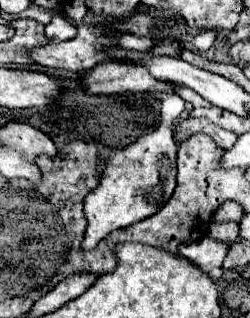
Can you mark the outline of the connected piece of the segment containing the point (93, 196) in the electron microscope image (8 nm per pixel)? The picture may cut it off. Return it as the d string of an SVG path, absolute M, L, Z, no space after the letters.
M149 92L161 102L161 124L156 131L138 137L134 143L120 151L112 151L106 169L102 173L100 185L84 199L84 213L88 219L88 229L82 241L82 249L94 249L100 239L110 231L138 223L154 215L172 197L176 187L176 151L178 145L172 135L172 121L185 110L186 102L174 93Z

